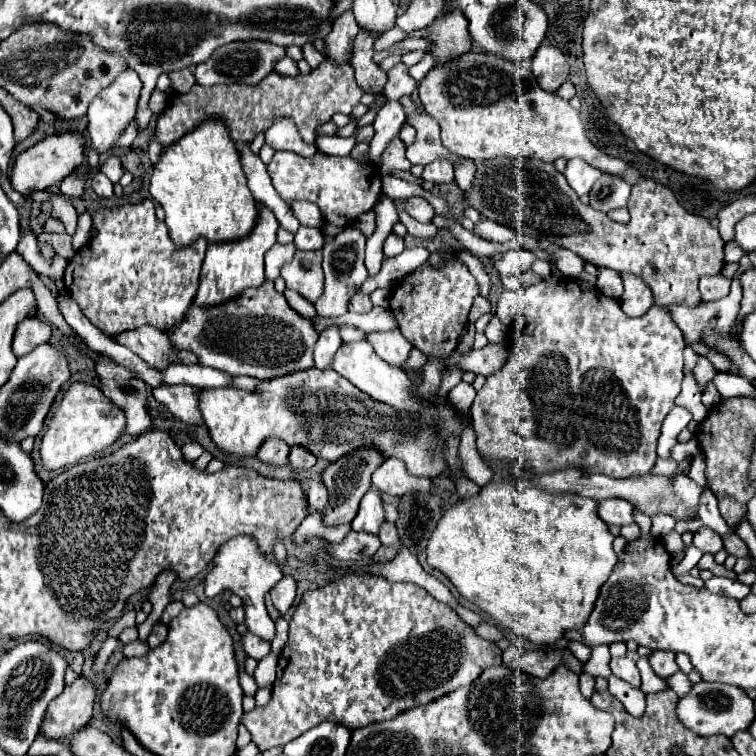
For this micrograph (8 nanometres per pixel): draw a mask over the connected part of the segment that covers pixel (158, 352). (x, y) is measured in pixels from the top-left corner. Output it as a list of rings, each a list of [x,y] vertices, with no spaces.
[[[142,326],[134,328],[132,332],[122,332],[116,338],[120,344],[126,344],[134,354],[144,358],[154,368],[166,368],[168,364],[196,364],[196,356],[190,352],[174,352],[168,336],[154,328],[154,326]]]

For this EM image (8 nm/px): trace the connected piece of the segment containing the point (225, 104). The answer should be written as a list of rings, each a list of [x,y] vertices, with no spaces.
[[[326,58],[318,68],[314,68],[310,74],[300,74],[296,78],[282,76],[278,72],[270,72],[258,86],[250,84],[218,84],[204,88],[200,84],[194,84],[190,92],[176,94],[166,110],[160,114],[156,122],[156,138],[162,142],[162,146],[170,146],[178,138],[182,138],[186,132],[196,128],[202,120],[210,116],[220,116],[226,120],[232,140],[250,144],[256,134],[266,130],[274,118],[284,116],[294,120],[298,126],[302,138],[312,144],[314,142],[314,130],[318,124],[324,124],[330,120],[332,114],[352,114],[354,106],[360,104],[362,88],[358,88],[354,78],[354,68],[350,64],[334,64],[334,60]]]

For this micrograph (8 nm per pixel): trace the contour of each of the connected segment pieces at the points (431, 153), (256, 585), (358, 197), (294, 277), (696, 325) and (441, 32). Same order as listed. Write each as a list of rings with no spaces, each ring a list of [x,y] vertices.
[[[402,96],[398,102],[404,106],[406,122],[416,128],[416,140],[414,140],[412,146],[406,148],[406,158],[412,164],[426,166],[426,164],[440,160],[440,158],[446,158],[452,164],[460,164],[460,162],[466,160],[462,156],[458,158],[452,152],[446,152],[446,148],[440,142],[438,122],[430,120],[430,116],[426,116],[426,112],[420,106],[416,106],[410,96]]]
[[[240,534],[230,538],[226,544],[220,546],[220,550],[216,552],[214,560],[212,560],[212,570],[206,574],[204,581],[205,595],[213,598],[221,592],[221,588],[228,588],[230,592],[238,594],[244,602],[244,610],[246,610],[246,626],[250,628],[250,632],[254,632],[256,636],[272,642],[276,636],[276,624],[270,618],[266,604],[264,604],[264,596],[268,594],[268,590],[282,578],[282,568],[278,562],[274,562],[272,558],[268,558],[260,548],[258,542],[252,536]]]
[[[276,152],[268,164],[268,174],[278,196],[290,206],[294,200],[306,200],[320,208],[324,222],[338,228],[350,228],[358,216],[372,210],[382,196],[382,174],[378,164],[360,162],[352,156],[332,156],[316,152],[304,158],[296,152]]]
[[[318,250],[318,252],[296,252],[292,262],[282,266],[280,276],[286,280],[286,288],[298,292],[308,302],[314,304],[324,292],[322,250]]]
[[[732,278],[732,290],[726,298],[716,302],[702,302],[698,308],[670,308],[670,314],[678,328],[684,332],[686,344],[700,342],[700,336],[706,328],[716,328],[728,332],[738,318],[738,304],[742,302],[742,284],[738,278]]]
[[[460,12],[442,14],[432,24],[432,28],[414,32],[412,36],[424,36],[434,42],[434,54],[438,62],[446,62],[454,56],[460,56],[464,52],[472,50],[470,34],[468,34],[468,22]]]

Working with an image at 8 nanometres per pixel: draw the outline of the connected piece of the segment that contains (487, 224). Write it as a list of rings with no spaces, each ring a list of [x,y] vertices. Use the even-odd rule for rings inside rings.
[[[484,220],[484,222],[476,224],[476,232],[478,232],[482,238],[486,238],[486,240],[490,240],[490,242],[498,242],[498,244],[508,242],[508,240],[511,239],[510,233],[516,233],[513,229],[502,226],[502,224],[494,224],[494,222],[490,222],[490,220]]]

